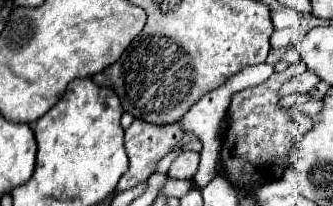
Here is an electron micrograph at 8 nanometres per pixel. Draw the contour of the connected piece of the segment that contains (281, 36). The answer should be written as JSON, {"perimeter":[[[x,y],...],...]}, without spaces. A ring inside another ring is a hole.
{"perimeter":[[[276,30],[270,38],[270,44],[274,50],[284,50],[290,44],[290,32],[288,30]]]}

